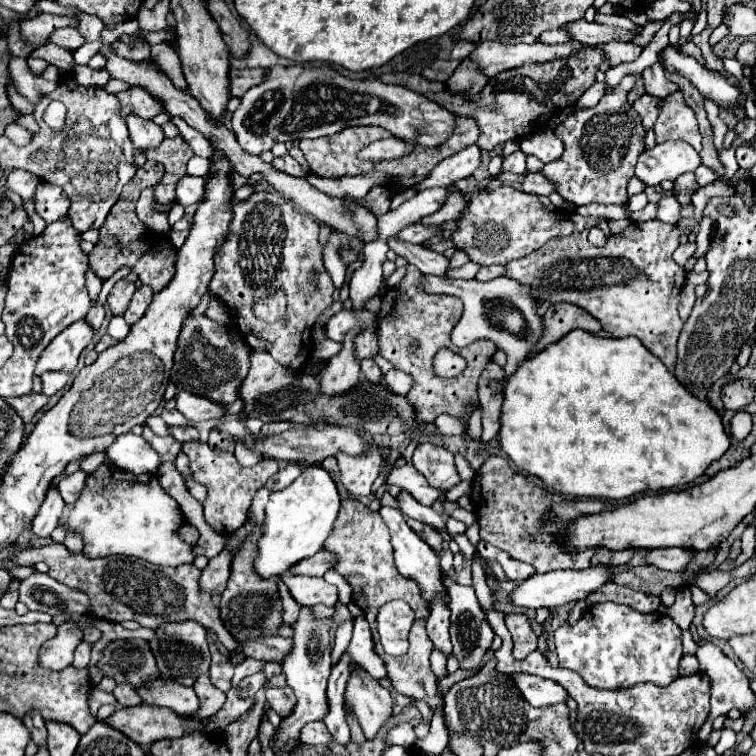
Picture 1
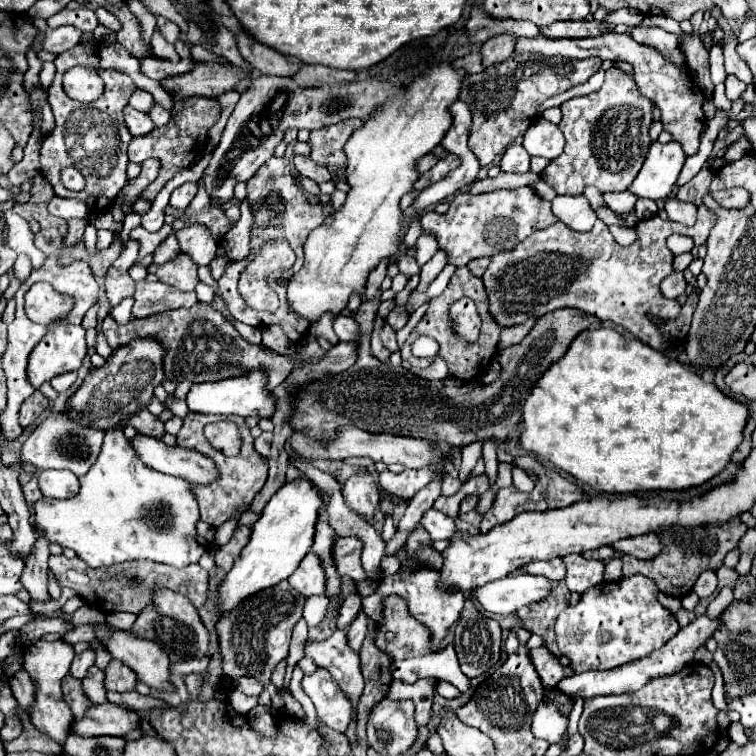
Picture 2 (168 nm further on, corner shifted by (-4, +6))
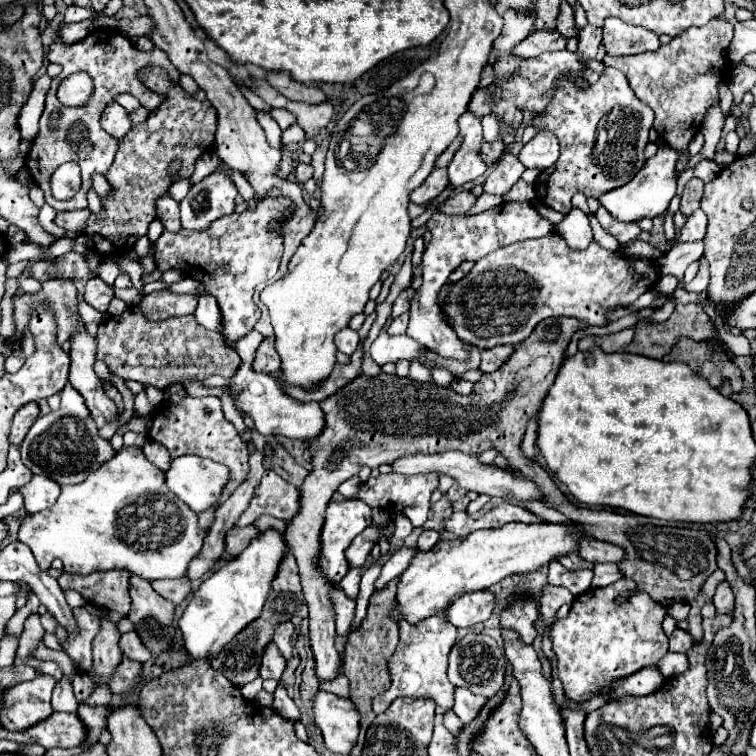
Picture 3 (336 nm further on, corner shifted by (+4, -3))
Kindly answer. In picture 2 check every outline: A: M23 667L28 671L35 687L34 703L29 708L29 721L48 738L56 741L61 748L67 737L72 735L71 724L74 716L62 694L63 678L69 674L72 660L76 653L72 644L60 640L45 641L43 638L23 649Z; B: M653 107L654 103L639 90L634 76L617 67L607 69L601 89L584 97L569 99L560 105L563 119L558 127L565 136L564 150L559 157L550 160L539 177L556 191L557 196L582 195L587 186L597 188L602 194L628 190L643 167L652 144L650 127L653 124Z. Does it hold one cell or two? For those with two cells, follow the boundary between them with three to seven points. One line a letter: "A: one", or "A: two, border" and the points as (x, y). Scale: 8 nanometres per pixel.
A: one
B: one

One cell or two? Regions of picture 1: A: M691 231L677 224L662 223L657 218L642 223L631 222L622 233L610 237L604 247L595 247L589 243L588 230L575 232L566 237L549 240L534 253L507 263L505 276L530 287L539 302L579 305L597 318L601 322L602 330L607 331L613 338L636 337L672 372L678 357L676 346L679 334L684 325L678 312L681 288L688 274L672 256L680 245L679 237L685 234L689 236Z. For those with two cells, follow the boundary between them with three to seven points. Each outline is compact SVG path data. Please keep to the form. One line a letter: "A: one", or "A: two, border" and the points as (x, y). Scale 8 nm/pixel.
A: one

